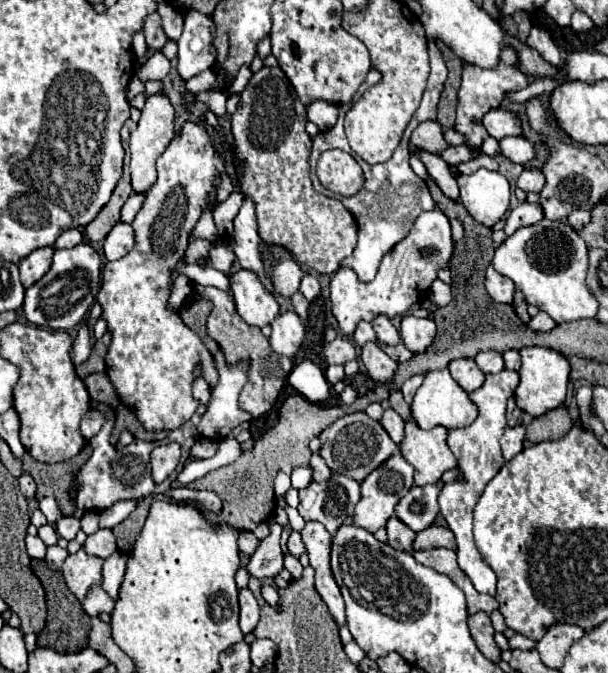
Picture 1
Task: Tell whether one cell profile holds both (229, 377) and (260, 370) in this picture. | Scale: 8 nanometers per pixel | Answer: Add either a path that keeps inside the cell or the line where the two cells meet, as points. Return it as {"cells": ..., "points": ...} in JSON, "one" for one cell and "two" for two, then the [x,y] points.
{"cells":"two","points":[[242,362],[243,359],[249,359],[251,365],[249,366],[249,380],[240,394],[239,405],[241,405],[241,409],[246,409],[250,413]]}

